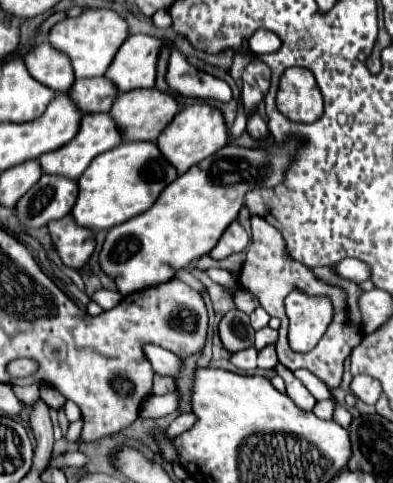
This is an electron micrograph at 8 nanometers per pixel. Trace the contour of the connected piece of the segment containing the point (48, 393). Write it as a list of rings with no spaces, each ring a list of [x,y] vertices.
[[[40,386],[40,398],[50,406],[50,408],[56,408],[56,410],[60,410],[62,406],[64,406],[64,402],[66,402],[66,398],[64,396],[60,396],[54,388],[50,388],[50,386]]]

